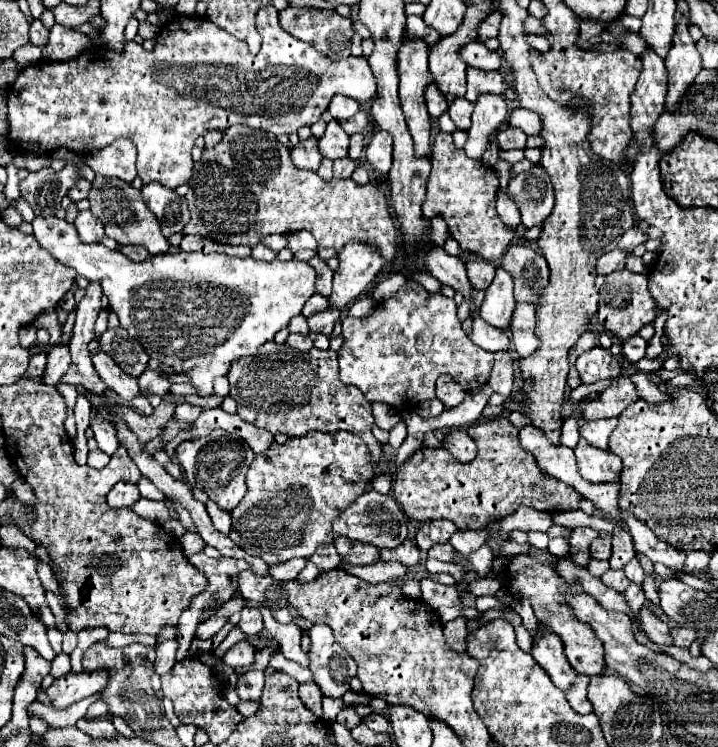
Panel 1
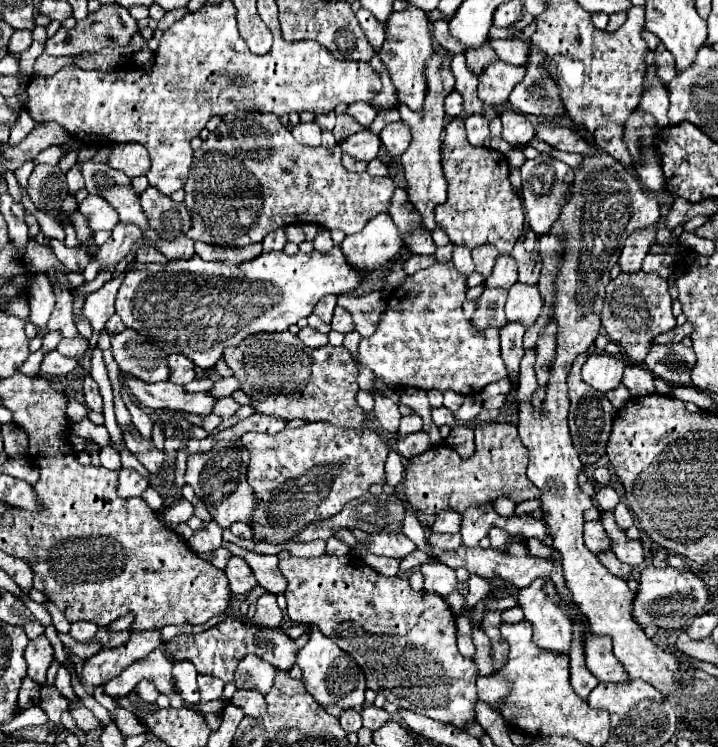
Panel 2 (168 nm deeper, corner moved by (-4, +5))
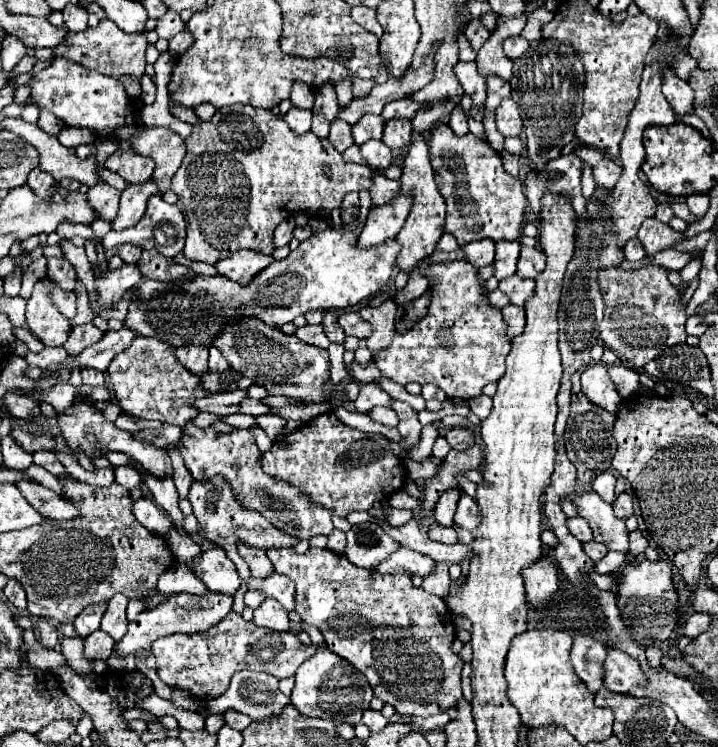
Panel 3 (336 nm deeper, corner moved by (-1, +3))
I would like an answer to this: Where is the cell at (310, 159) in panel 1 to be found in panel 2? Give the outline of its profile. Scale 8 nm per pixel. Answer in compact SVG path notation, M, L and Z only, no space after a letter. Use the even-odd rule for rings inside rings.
M298 122L292 126L292 134L298 142L308 146L320 146L320 126L316 122Z

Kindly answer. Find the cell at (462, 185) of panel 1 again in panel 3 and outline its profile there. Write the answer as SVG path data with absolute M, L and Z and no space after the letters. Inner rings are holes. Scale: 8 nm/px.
M439 124L433 130L429 148L433 150L431 166L435 172L435 182L447 202L443 232L453 234L459 246L481 238L489 238L493 242L517 240L523 232L525 214L523 184L519 178L505 172L501 156L473 134L457 136L447 124Z

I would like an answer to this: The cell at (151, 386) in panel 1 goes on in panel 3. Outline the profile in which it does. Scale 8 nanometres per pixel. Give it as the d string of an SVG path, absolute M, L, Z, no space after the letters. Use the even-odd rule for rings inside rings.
M181 346L175 350L177 360L193 374L205 374L207 372L207 356L209 350L203 346Z

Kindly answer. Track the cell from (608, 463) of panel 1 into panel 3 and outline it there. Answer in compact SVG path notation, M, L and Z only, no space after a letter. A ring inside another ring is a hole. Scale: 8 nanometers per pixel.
M601 472L595 480L593 480L593 490L609 504L615 502L615 476L613 472Z

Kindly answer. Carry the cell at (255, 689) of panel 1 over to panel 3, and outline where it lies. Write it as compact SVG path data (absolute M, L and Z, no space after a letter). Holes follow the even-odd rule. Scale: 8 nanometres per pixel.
M227 710L225 712L225 722L235 730L245 730L253 720L249 716L245 716L245 714L239 714L237 710Z

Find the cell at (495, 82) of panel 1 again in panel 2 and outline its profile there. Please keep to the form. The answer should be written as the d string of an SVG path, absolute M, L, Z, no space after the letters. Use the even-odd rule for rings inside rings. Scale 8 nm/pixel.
M486 40L484 46L480 46L480 48L472 48L472 52L468 52L468 56L466 56L468 66L470 66L470 70L472 70L474 74L482 74L484 66L486 66L488 62L496 60L496 58L498 58L498 56L496 56L494 48L488 44L488 40Z

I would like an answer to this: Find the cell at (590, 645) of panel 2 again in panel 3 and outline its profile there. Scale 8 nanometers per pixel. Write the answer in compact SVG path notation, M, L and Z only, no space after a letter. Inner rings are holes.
M607 650L607 658L603 662L603 686L611 692L627 694L637 682L645 682L637 660L629 658L621 650Z

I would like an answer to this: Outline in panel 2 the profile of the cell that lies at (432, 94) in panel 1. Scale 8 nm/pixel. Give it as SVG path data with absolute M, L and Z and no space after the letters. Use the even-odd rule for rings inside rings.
M452 92L452 94L446 98L444 106L446 106L446 114L448 114L448 116L452 116L452 118L460 116L462 110L464 110L464 108L462 108L462 96L460 96L458 92Z

